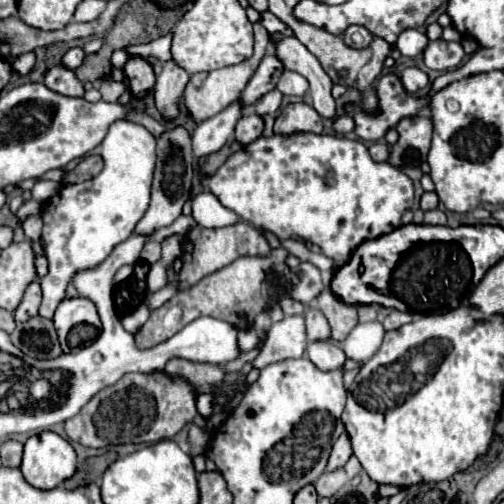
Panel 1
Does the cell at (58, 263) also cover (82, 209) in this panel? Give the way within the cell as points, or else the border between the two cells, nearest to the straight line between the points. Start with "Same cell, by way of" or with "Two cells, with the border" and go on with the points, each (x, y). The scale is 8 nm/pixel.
Same cell, by way of (55, 238)

